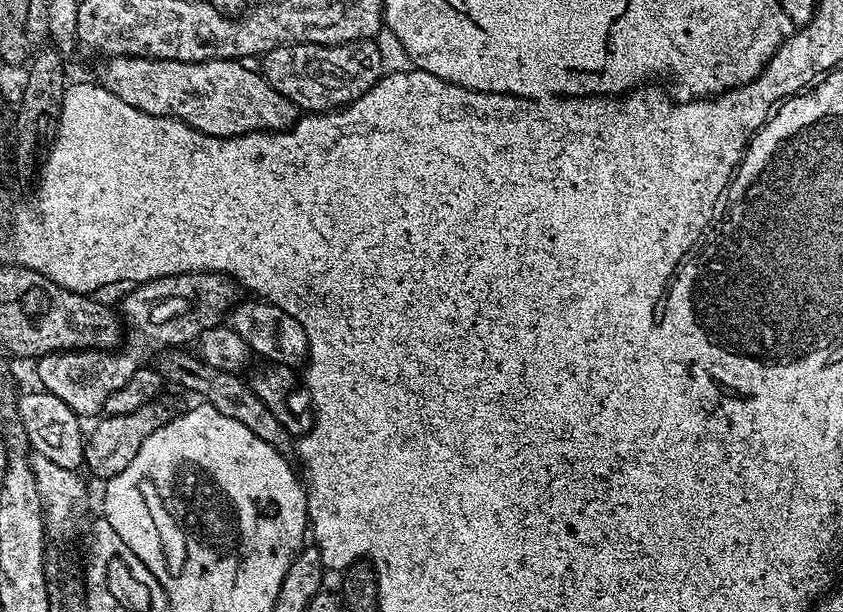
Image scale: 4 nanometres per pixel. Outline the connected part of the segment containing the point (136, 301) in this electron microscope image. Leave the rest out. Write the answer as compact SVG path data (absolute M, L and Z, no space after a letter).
M182 272L178 276L159 276L156 280L148 280L145 284L135 285L124 296L119 311L125 325L132 327L132 332L140 340L148 344L164 344L160 346L188 346L206 330L217 327L220 320L229 315L230 309L237 303L238 285L230 276L221 276L219 272Z

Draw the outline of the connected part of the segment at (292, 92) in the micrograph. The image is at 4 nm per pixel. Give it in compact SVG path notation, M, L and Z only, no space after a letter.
M361 40L354 44L285 44L263 53L262 75L266 83L274 86L274 90L278 90L278 94L290 98L290 102L294 102L297 109L305 113L319 114L339 110L362 94L371 92L372 87L380 80L385 68L378 45L379 43L371 40Z

